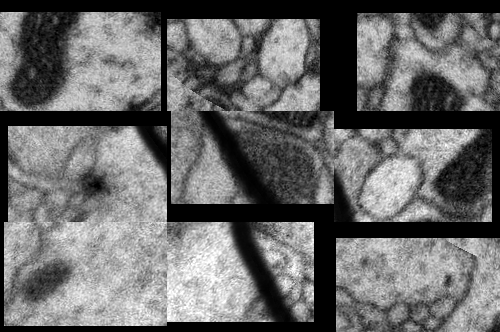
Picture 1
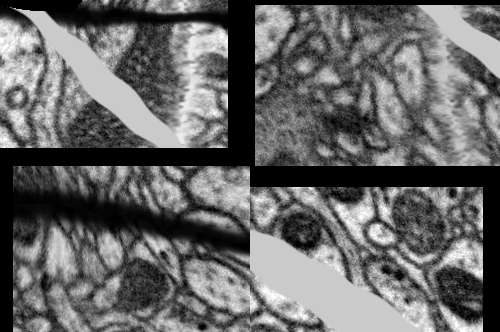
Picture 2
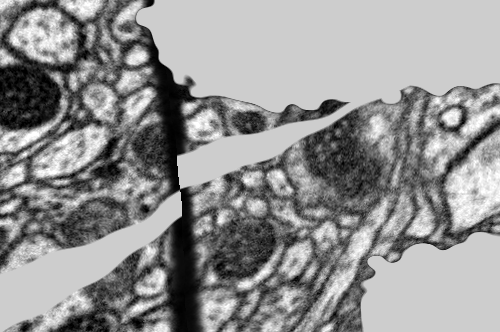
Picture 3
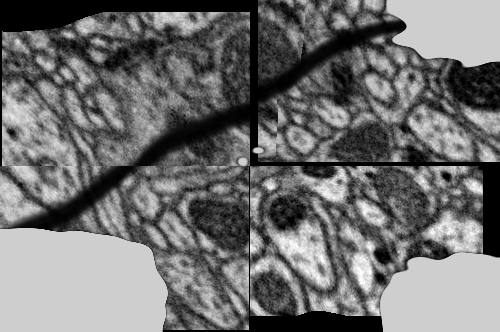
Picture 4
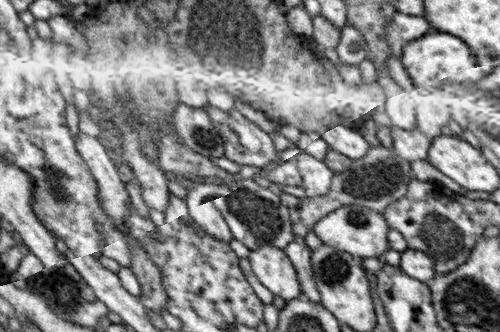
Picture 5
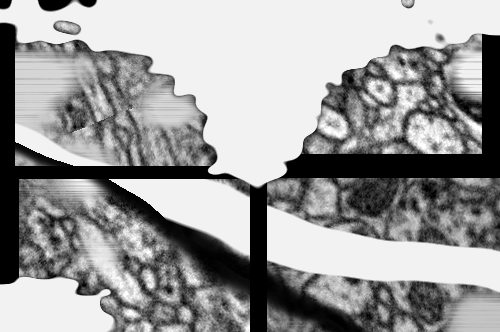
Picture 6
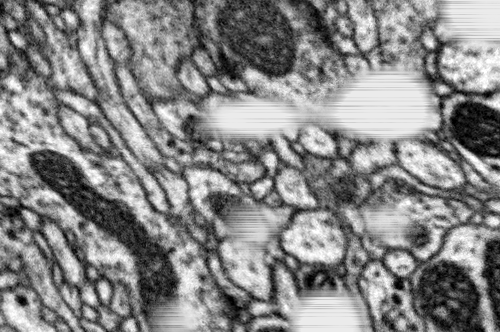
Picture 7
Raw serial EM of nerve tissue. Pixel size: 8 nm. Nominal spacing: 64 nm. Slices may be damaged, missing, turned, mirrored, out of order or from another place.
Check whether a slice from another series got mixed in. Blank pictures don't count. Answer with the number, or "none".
1

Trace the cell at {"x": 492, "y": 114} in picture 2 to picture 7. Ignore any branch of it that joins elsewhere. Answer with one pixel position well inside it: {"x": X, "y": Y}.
{"x": 246, "y": 262}

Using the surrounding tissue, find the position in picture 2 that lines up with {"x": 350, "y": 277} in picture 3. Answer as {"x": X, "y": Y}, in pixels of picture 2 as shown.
{"x": 380, "y": 110}

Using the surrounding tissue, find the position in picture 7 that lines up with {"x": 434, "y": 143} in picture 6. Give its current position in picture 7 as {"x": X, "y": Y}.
{"x": 435, "y": 173}

